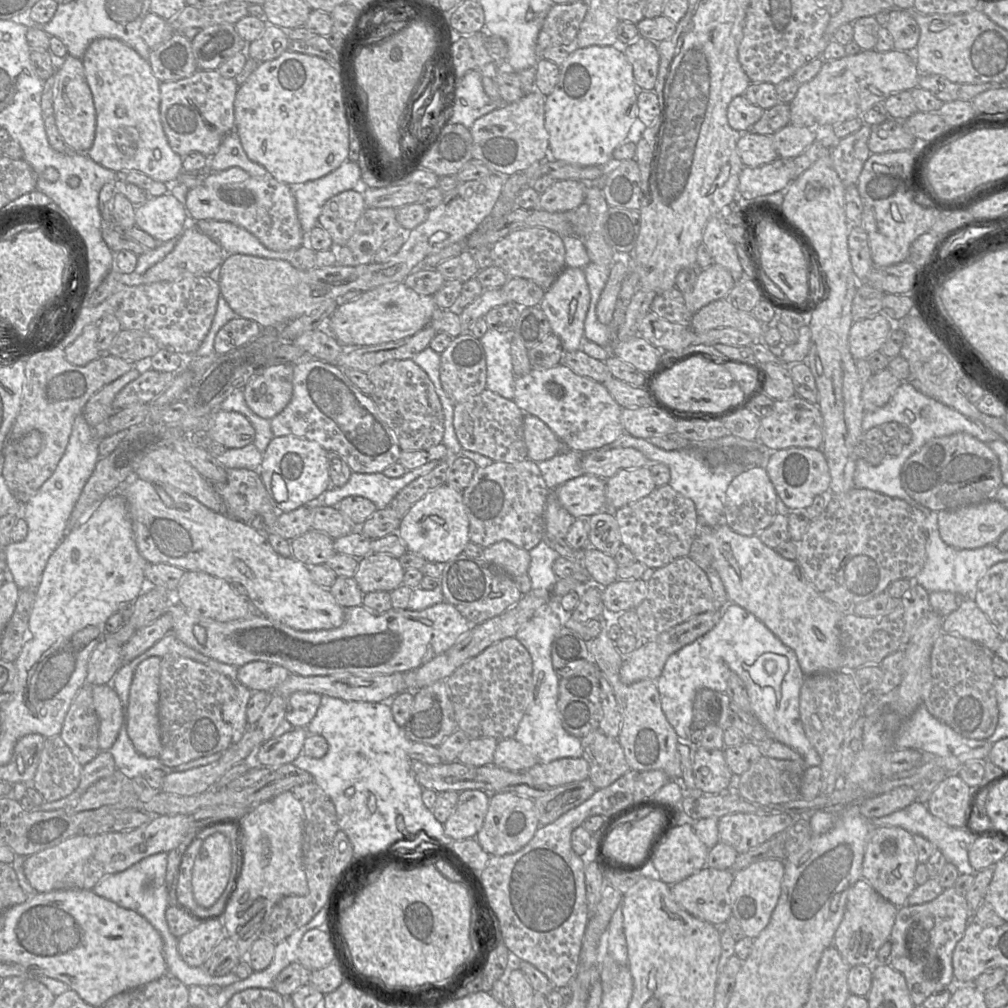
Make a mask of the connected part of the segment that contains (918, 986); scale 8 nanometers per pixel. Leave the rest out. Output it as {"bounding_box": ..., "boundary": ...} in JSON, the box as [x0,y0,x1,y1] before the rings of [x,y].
{"bounding_box":[890,886,970,1006],"boundary":[[[953,886],[944,889],[934,900],[898,908],[890,934],[890,965],[905,977],[914,1006],[921,1005],[931,994],[955,987],[952,955],[970,921],[966,893]]]}

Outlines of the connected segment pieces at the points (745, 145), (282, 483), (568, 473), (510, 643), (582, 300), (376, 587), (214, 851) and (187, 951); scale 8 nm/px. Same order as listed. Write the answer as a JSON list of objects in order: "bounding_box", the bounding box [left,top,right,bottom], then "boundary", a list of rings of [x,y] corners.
[{"bounding_box":[737,132,779,167],"boundary":[[[744,132],[738,139],[737,150],[744,167],[758,167],[779,158],[773,135]]]},{"bounding_box":[258,435,331,514],"boundary":[[[289,435],[274,437],[263,453],[258,472],[280,514],[311,506],[331,487],[330,453],[314,441]]]},{"bounding_box":[536,450,584,490],"boundary":[[[571,450],[566,454],[557,454],[548,460],[536,462],[550,490],[584,474],[581,466],[581,459],[584,452]]]},{"bounding_box":[444,637,534,741],"boundary":[[[515,637],[505,638],[462,664],[444,682],[454,708],[458,729],[464,731],[470,739],[492,737],[501,741],[513,738],[534,693],[532,659]]]},{"bounding_box":[539,267,590,352],"boundary":[[[566,267],[545,291],[539,307],[546,315],[552,330],[565,352],[579,350],[582,338],[584,338],[584,321],[590,306],[590,291],[583,269]]]},{"bounding_box":[353,553,405,595],"boundary":[[[369,553],[359,559],[353,578],[364,595],[377,591],[391,592],[402,585],[405,571],[398,558],[387,553]]]},{"bounding_box":[192,832,233,908],"boundary":[[[220,832],[205,838],[192,869],[192,889],[196,903],[209,908],[226,889],[232,869],[233,846]]]},{"bounding_box":[178,919,224,966],"boundary":[[[223,919],[200,922],[197,927],[178,938],[178,952],[189,966],[202,966],[224,935]]]}]

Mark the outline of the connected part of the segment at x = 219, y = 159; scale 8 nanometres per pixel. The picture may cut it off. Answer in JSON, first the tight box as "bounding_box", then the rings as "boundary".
{"bounding_box":[208,131,269,178],"boundary":[[[235,131],[224,137],[218,150],[209,158],[208,163],[211,172],[238,167],[254,178],[262,178],[269,174],[263,166],[247,157]]]}

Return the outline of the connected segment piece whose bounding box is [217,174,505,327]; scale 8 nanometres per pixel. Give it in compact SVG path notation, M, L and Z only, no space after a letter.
M492 174L463 182L446 193L441 204L429 211L422 224L405 232L406 242L398 253L382 263L298 270L285 260L244 254L227 255L217 270L220 294L239 317L253 320L261 327L270 327L309 314L325 301L333 301L349 291L364 293L386 284L403 282L427 256L466 240L479 227L500 198L504 179L499 174Z

